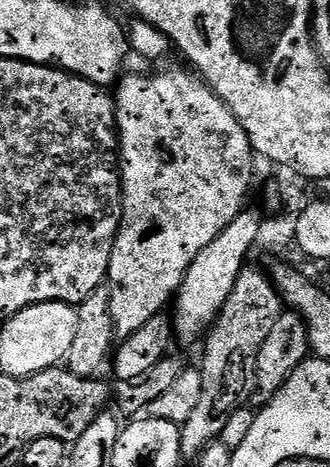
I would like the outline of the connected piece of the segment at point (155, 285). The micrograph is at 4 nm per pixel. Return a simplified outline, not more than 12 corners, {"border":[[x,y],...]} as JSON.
{"border":[[196,71],[120,77],[124,338],[246,207],[255,153]]}

